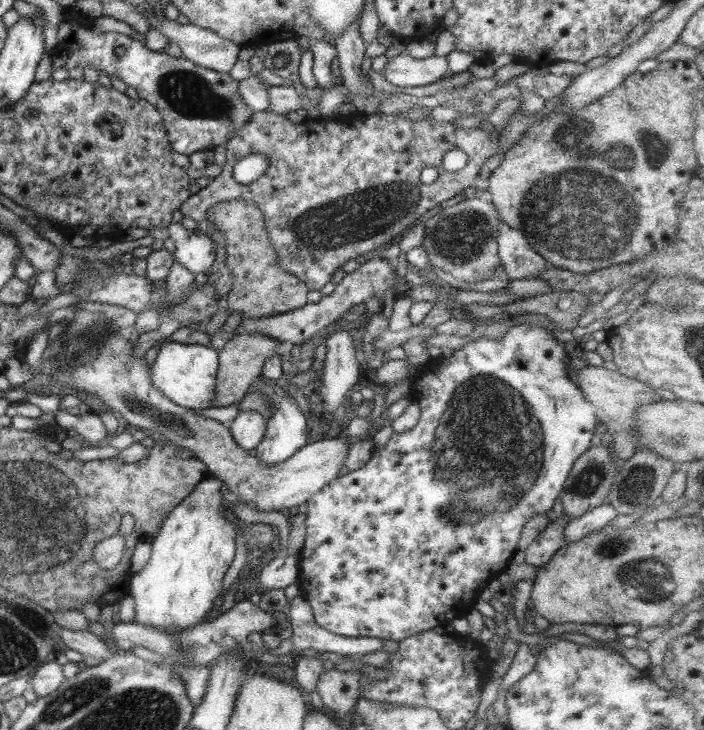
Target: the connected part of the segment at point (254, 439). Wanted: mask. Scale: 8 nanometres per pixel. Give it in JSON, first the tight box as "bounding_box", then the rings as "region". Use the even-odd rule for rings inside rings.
{"bounding_box":[228,411,267,451],"region":[[[238,411],[228,429],[235,444],[247,451],[255,448],[265,435],[265,423],[267,419],[259,412]]]}

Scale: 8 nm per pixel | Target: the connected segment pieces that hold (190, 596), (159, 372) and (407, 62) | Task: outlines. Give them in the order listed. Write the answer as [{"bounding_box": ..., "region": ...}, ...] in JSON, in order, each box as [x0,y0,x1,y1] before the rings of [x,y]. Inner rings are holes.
[{"bounding_box":[129,476,235,632],"region":[[[205,476],[190,494],[177,504],[156,530],[150,541],[147,563],[129,579],[129,597],[133,598],[133,621],[163,632],[179,632],[204,622],[221,597],[221,580],[233,562],[235,528],[223,518],[222,482]]]},{"bounding_box":[149,341,218,409],"region":[[[167,341],[159,347],[157,357],[150,366],[149,380],[163,396],[167,396],[177,406],[193,409],[211,407],[211,399],[215,397],[215,375],[218,368],[217,350],[200,344],[183,344],[175,341]]]},{"bounding_box":[383,54,447,86],"region":[[[397,54],[387,59],[383,76],[393,86],[423,86],[434,84],[447,74],[444,56],[430,56],[415,60],[407,54]]]}]

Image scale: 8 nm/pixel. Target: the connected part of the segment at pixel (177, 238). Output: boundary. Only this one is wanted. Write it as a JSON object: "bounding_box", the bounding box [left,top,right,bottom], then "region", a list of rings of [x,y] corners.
{"bounding_box":[166,223,215,275],"region":[[[171,223],[166,230],[169,239],[174,245],[174,260],[190,272],[191,275],[198,272],[207,273],[207,270],[213,265],[215,259],[212,241],[201,234],[194,234],[193,230],[185,230],[179,223]]]}

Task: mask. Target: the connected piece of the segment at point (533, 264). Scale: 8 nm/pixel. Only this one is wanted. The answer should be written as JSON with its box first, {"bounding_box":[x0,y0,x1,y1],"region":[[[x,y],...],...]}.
{"bounding_box":[497,222,553,280],"region":[[[500,222],[497,232],[498,258],[509,280],[534,279],[534,275],[553,266],[538,256],[527,243],[525,236]]]}

